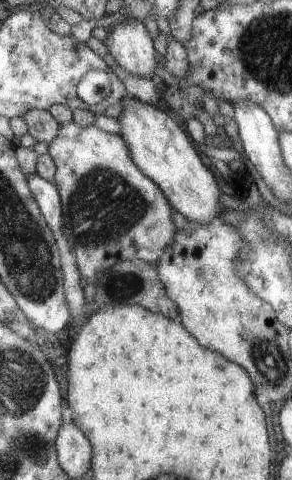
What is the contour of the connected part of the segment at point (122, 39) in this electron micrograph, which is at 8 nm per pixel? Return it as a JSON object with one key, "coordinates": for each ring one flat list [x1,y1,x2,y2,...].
{"coordinates":[[125,19,109,31,112,33,104,43,115,64,133,77,151,80,158,63,144,23,137,19]]}

